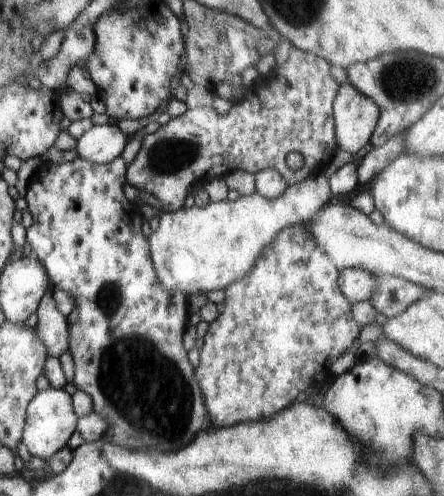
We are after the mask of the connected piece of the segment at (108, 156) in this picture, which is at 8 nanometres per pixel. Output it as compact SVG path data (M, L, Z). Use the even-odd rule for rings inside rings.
M110 121L105 125L92 125L77 141L78 157L92 164L108 164L124 152L128 135L120 130L115 121Z

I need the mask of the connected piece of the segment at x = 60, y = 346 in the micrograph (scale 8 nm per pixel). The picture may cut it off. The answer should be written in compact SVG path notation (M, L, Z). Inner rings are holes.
M50 288L42 297L37 309L38 322L33 329L38 340L44 344L48 357L59 357L70 348L68 344L69 320L58 312L53 291Z

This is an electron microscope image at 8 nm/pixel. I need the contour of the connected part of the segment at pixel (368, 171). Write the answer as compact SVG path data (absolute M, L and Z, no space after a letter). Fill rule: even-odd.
M394 136L394 140L388 140L382 146L373 146L357 166L357 174L360 184L370 184L374 176L380 174L392 160L396 160L406 148L406 136Z

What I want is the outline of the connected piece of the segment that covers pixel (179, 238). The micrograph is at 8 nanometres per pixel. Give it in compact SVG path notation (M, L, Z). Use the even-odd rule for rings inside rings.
M324 168L301 183L287 185L282 196L274 200L256 192L234 201L209 202L205 207L195 204L192 208L159 214L158 228L147 238L158 284L166 292L178 291L189 296L190 292L223 291L250 276L250 270L262 258L262 250L280 232L307 223L328 204L332 192Z

